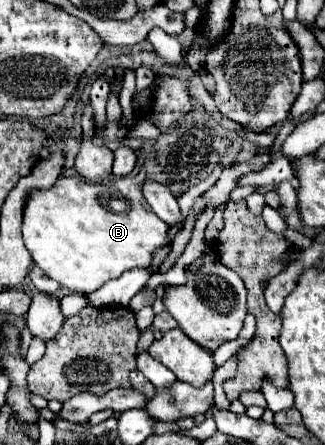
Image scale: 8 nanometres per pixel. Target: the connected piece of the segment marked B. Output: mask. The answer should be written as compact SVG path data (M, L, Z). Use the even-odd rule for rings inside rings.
M143 173L119 177L111 183L87 183L77 177L61 177L51 189L31 191L23 213L23 241L35 265L39 265L47 277L61 283L61 287L83 295L93 293L111 279L117 279L123 271L149 267L155 251L169 245L169 225L163 223L151 207L147 207L141 193L143 181Z

